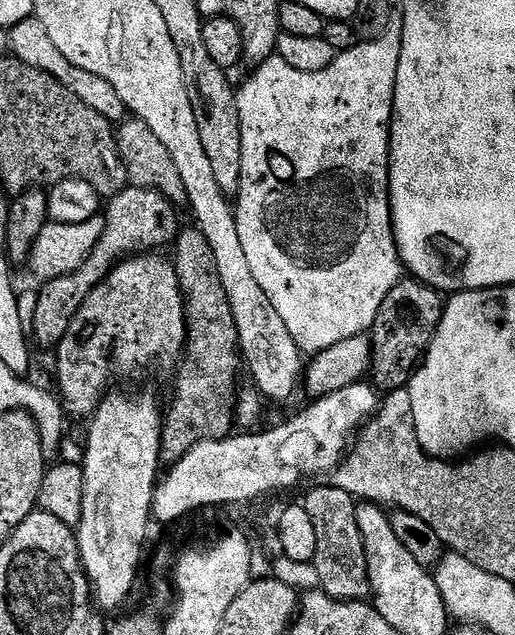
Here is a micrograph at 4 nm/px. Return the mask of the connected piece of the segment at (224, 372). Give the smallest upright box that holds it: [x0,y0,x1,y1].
[160,228,242,464]

